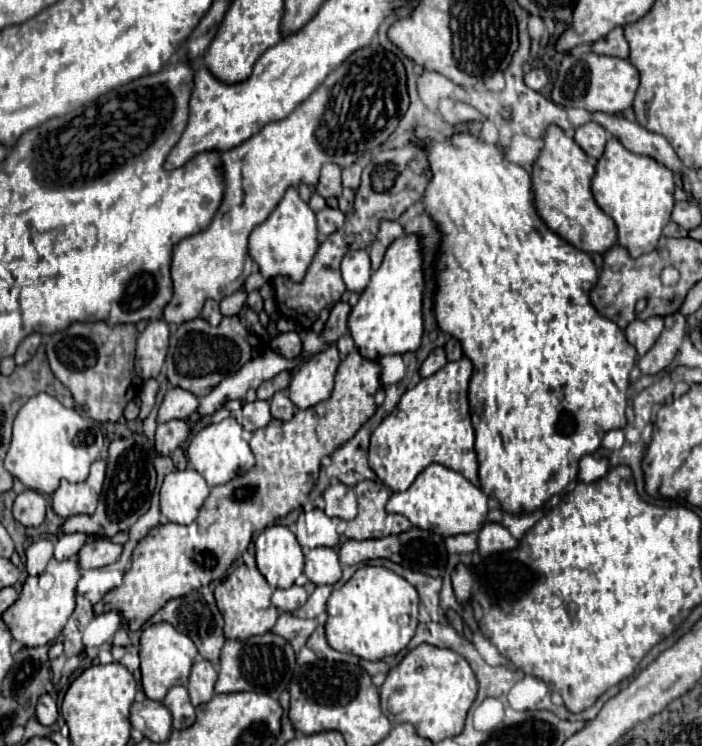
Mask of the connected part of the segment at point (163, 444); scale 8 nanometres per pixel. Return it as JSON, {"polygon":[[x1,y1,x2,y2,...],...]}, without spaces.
{"polygon":[[167,421,163,425,157,425,153,455,159,455,159,457,169,455,187,439,187,435,189,435,189,427,185,421]]}

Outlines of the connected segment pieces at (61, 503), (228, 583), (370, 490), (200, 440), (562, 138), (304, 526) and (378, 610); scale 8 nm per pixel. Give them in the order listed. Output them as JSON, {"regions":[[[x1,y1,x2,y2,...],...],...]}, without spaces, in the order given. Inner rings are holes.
{"regions":[[[97,459,91,465,91,473,83,483,71,485,67,481,61,481,59,489,53,493,53,511,63,519,83,513,91,515,97,507,97,499,105,483,105,471,107,471,107,461]],[[239,565,233,573,229,573,215,589,217,607,225,619,225,627,223,627,225,637,245,641,249,637,271,631,279,617,279,611,271,605,271,595,273,595,273,589,257,569]],[[361,481,355,485,359,501,359,515,347,523,345,535,349,539,381,539,393,533,411,529,407,517,389,515,385,511,389,493,381,481]],[[227,417,221,423,209,423,201,431,197,431,189,443,187,459,189,459,189,467,193,467,197,473,201,473,209,487,223,485,223,483,231,481,233,477,247,473,255,465,249,443,243,439,243,429,235,421,235,417]],[[557,125,547,127,543,143,545,145,539,157,531,165,533,199,539,217,551,231,561,235,577,249,585,253,605,253,617,243,617,229,613,219,599,209,591,195,591,177,595,173,595,165,589,161,585,151]],[[313,509,299,515,295,537,305,551,315,547,335,547,339,543,337,525,339,519,327,517,321,509]],[[365,565,357,569,355,575,341,589,335,589,329,595,329,601,327,601,329,617,325,623,325,635,327,635,329,645,335,651,353,653,367,661,379,661,387,655,397,655,413,639,415,629,417,629,417,609,419,609,419,595,417,595,417,589,407,579,403,579,401,575,393,573,387,567]]]}

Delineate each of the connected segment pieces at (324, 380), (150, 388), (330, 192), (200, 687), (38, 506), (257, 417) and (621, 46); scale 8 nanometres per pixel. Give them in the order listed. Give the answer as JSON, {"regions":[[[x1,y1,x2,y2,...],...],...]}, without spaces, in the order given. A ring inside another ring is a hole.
{"regions":[[[329,345,321,353,311,355,301,367,297,367,287,389,295,407,307,409,325,401,333,391,333,379,339,363,341,359,337,347]],[[149,379,143,383,143,389,141,389,141,417,145,419,149,415,149,411,153,409,153,403,155,403,155,395,157,395,157,389,159,389,159,383,155,379],[145,405,149,405,145,409],[147,413,147,415,145,415]],[[325,163,321,167,319,183,315,185,315,191,327,199,327,197,339,197,341,195,341,167,335,163]],[[205,659,197,661,193,665,193,669,191,669,189,685,187,685,191,703,195,707,201,705,201,703,207,703,215,695,215,691,213,691,215,683,217,683,217,671,215,671,215,667,209,661,205,661]],[[27,489,17,495,13,503,13,517,23,527,37,527,45,519,45,509,47,509,47,501,43,499,43,495,33,489]],[[253,401,253,403,243,403,243,429,253,433,261,427,267,427,267,423,271,421,271,413,269,413,269,403,267,401]],[[615,27,607,37,595,41,591,45,591,51,597,55,609,55,609,57,619,57,619,59,627,59,629,57,629,45,623,37,623,29]]]}

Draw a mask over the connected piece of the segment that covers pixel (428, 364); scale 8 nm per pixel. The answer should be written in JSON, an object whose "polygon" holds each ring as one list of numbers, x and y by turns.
{"polygon":[[435,349,435,351,421,363,419,373,421,373,421,377,429,377,429,375,437,373,445,363,447,363,447,359,445,359,445,351,443,351,443,349]]}

